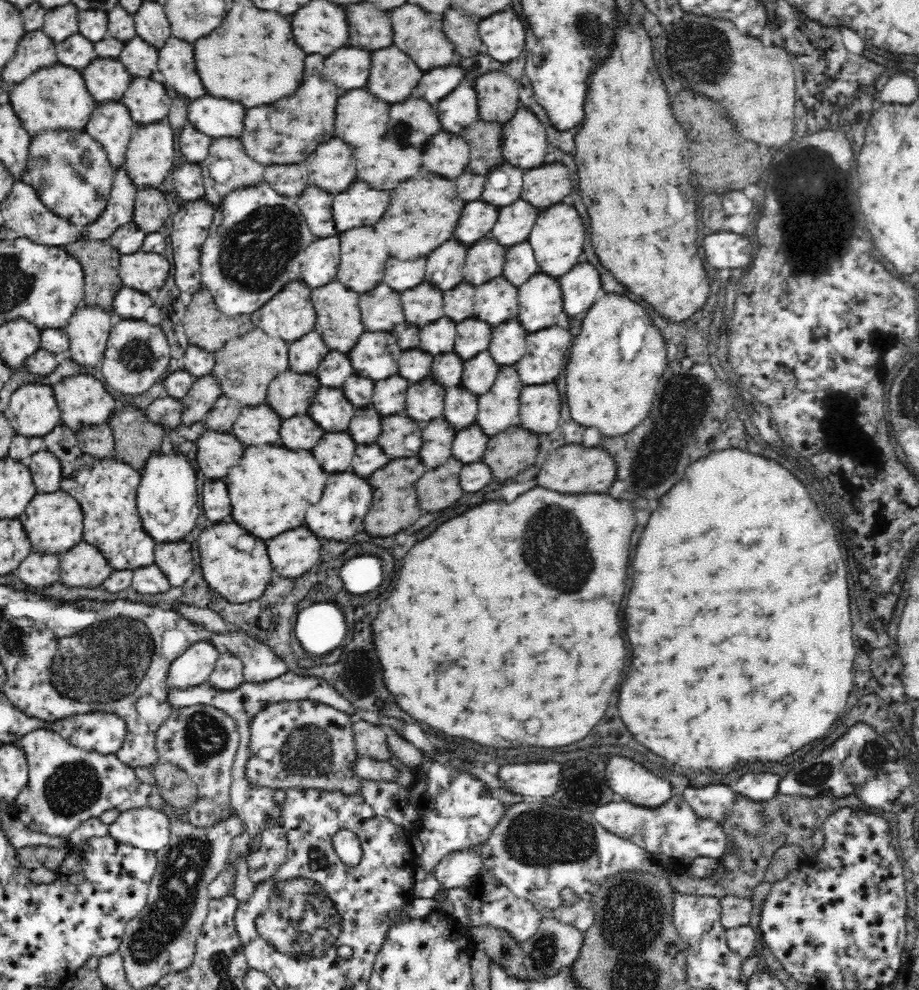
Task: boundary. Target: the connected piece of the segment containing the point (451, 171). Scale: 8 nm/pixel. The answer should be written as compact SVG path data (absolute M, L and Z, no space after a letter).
M444 130L424 148L424 166L450 180L456 180L461 174L470 171L470 157L469 144L461 135Z

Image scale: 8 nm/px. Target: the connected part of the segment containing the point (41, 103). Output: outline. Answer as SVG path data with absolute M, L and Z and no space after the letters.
M52 66L22 80L10 90L9 105L30 140L46 131L85 132L86 125L96 108L96 100L88 94L80 72L66 66Z

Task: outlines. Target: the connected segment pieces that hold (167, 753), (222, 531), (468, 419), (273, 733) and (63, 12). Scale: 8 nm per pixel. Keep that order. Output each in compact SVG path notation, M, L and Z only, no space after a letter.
M182 706L167 718L157 736L157 749L163 760L183 768L196 783L198 799L188 808L189 823L196 828L212 828L234 814L230 791L230 766L239 744L234 719L224 711L208 706Z
M232 522L232 524L216 524L204 530L198 538L198 552L200 552L200 562L202 562L206 583L222 598L235 605L262 598L272 576L272 566L270 566L264 542L260 540L252 548L254 552L240 552L236 544L242 536L248 536L248 532L244 528L238 528L238 524Z
M462 386L448 388L446 390L446 402L444 402L444 418L455 430L462 430L474 425L477 421L476 395L466 391Z
M294 700L270 702L266 712L252 716L248 720L248 752L242 775L251 790L254 788L270 788L274 791L322 790L323 792L346 792L350 796L361 794L363 782L367 779L359 775L357 764L359 754L356 748L355 730L350 713L338 710L319 700Z
M73 3L48 11L42 32L50 36L54 42L64 42L72 34L79 32L78 12L79 8Z

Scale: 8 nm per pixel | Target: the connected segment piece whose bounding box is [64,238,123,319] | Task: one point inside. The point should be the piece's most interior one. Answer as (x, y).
(100, 260)

